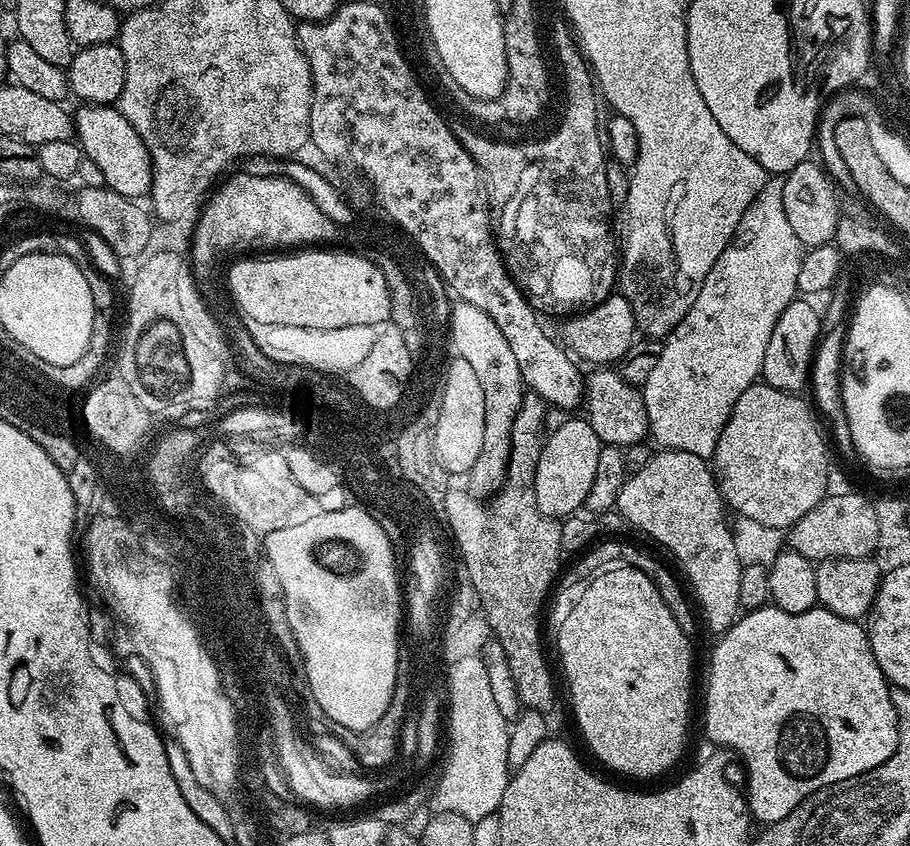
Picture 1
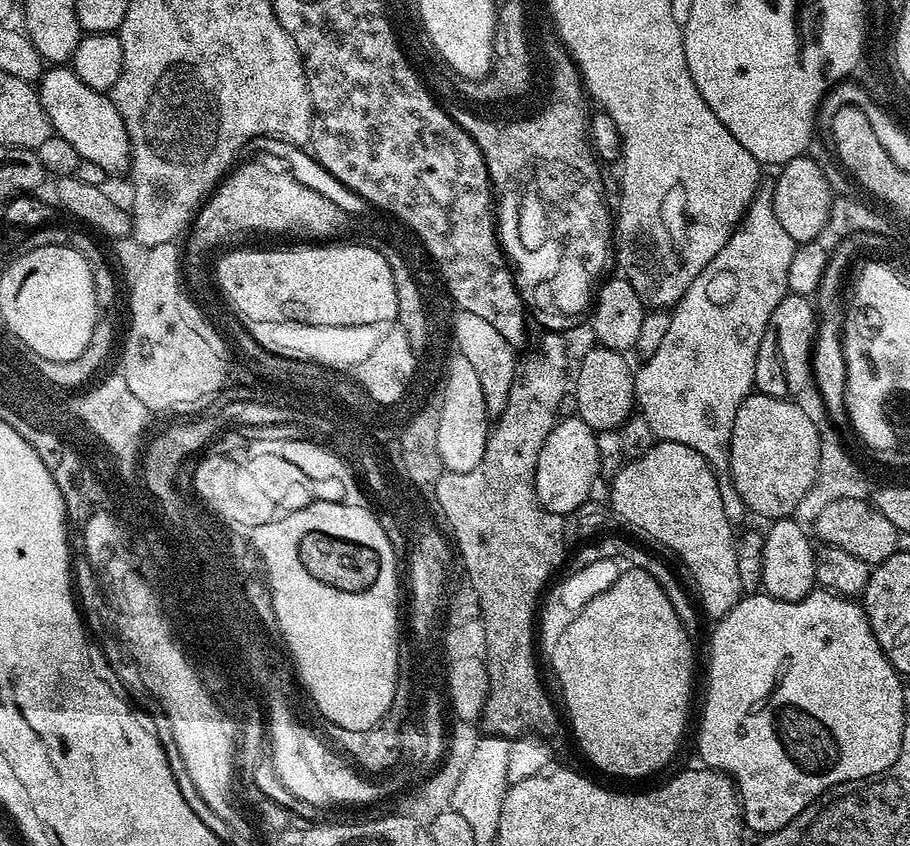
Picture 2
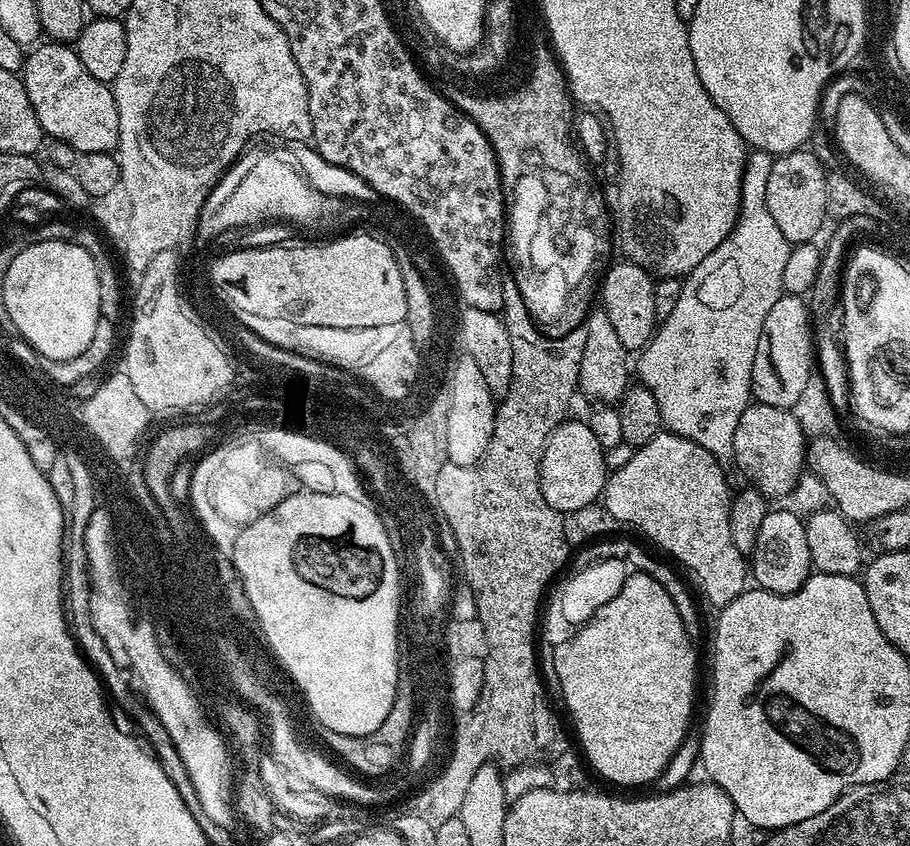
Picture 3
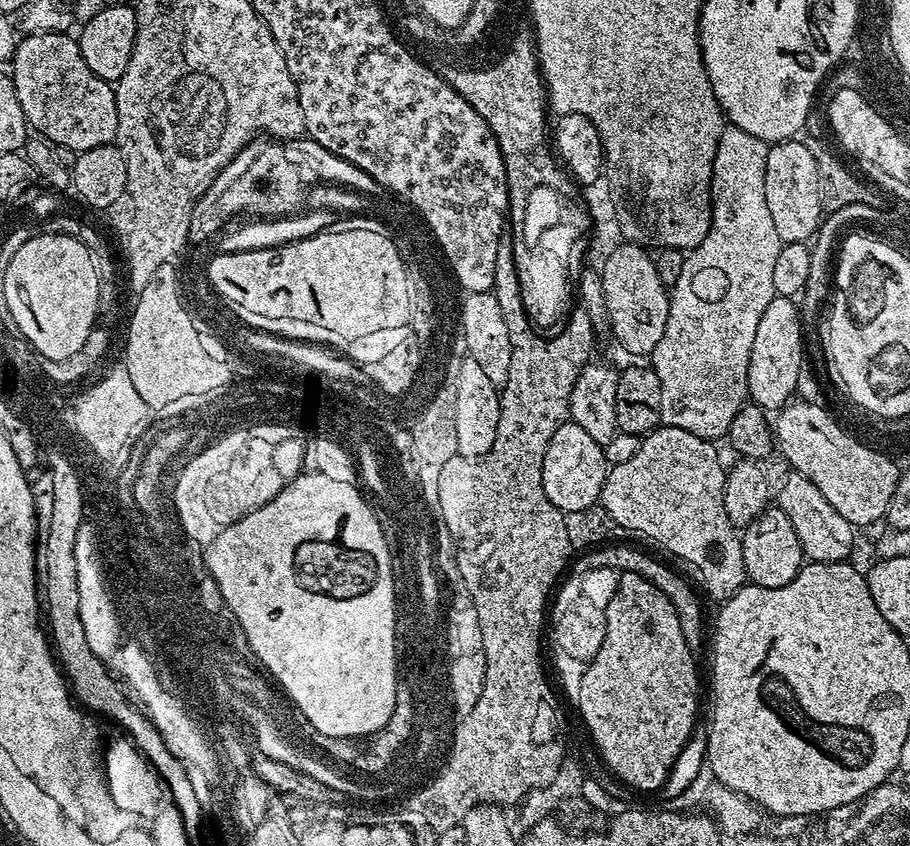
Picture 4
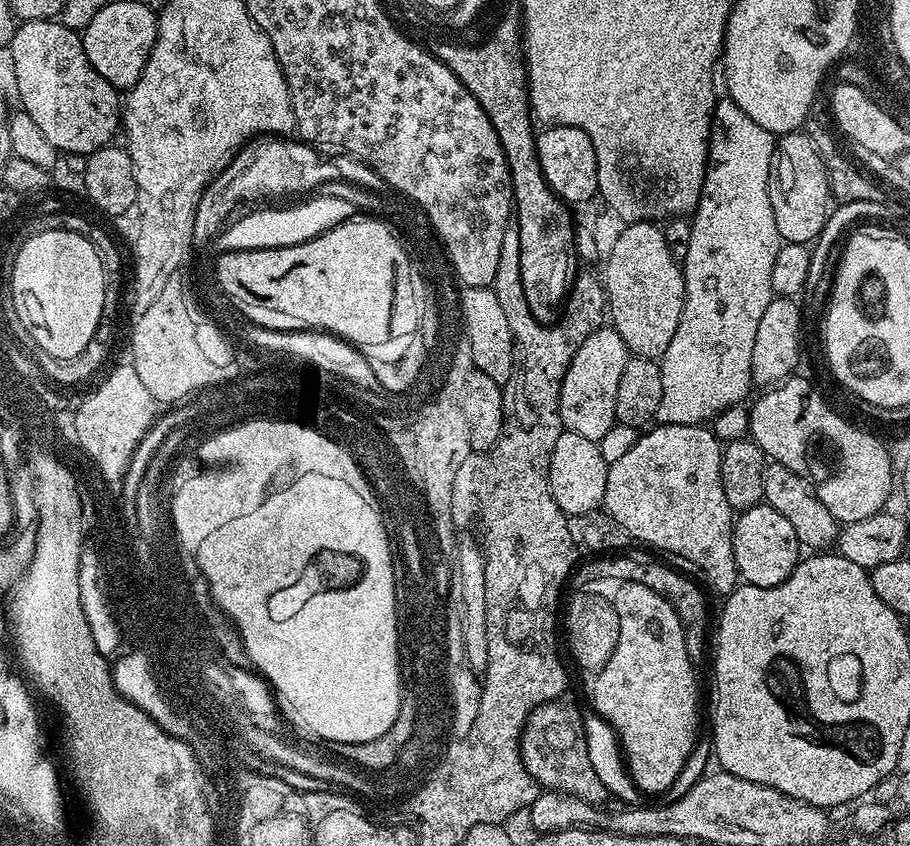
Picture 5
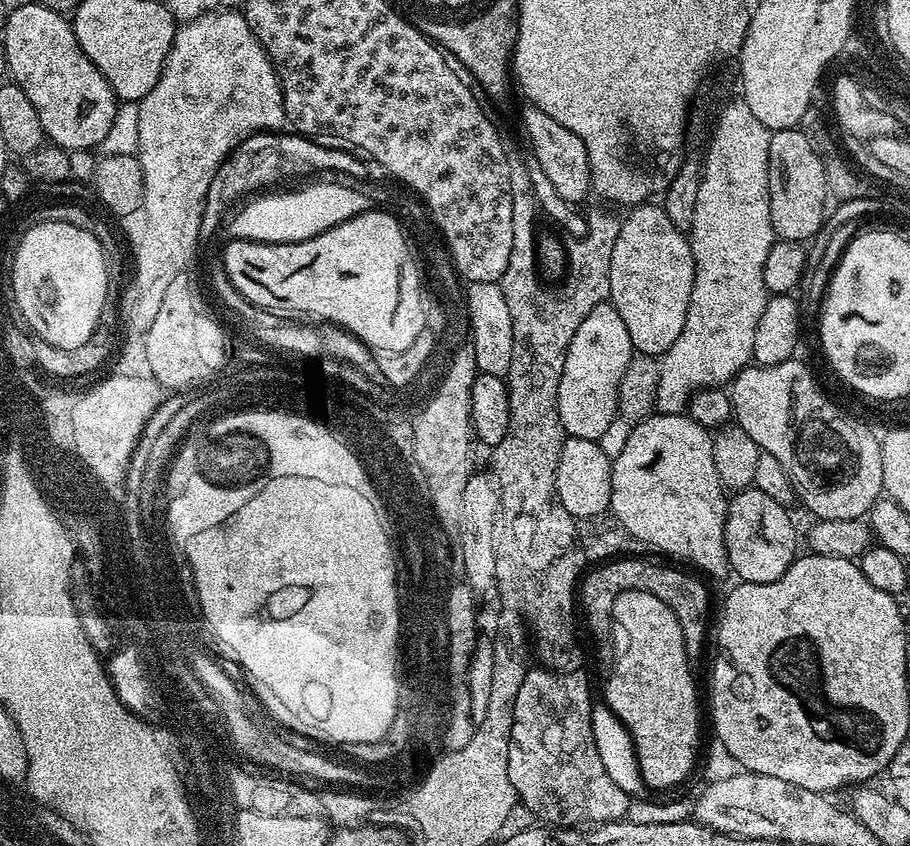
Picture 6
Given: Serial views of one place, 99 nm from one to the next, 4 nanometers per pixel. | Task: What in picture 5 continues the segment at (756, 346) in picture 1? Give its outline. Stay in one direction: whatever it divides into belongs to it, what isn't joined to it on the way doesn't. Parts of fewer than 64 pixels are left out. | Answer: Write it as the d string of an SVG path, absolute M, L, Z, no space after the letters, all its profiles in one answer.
M727 98L717 99L712 115L712 133L708 139L708 169L704 172L704 185L700 201L691 217L690 246L686 250L686 258L682 261L684 269L684 309L678 322L678 330L674 330L674 338L670 338L670 346L666 346L662 359L659 361L662 370L662 402L656 411L656 420L662 424L698 424L715 420L716 415L730 406L741 403L752 383L752 355L754 354L754 334L758 331L758 321L762 318L766 306L774 298L770 286L770 270L774 270L774 258L778 258L778 250L782 243L778 234L778 226L774 222L774 210L770 206L768 179L770 178L770 158L776 149L777 137L771 132L762 130L738 102Z

